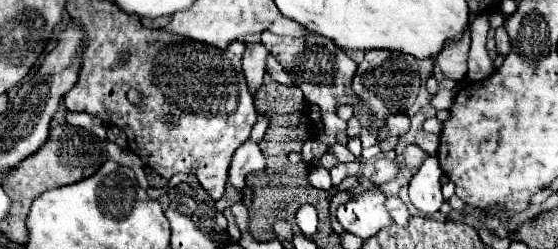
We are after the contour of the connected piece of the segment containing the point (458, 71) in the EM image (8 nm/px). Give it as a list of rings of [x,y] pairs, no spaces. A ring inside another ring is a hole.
[[[465,29],[459,39],[449,39],[449,43],[441,49],[441,53],[437,55],[437,63],[445,77],[453,81],[463,79],[463,75],[467,73],[469,45],[471,45],[471,37],[469,37],[469,29]]]

